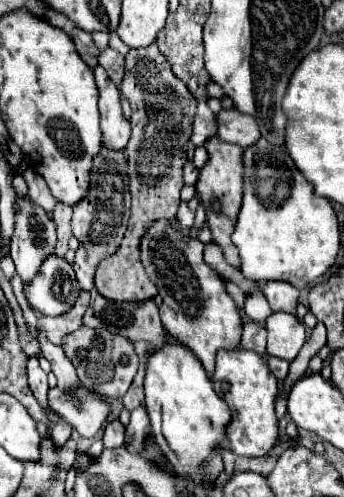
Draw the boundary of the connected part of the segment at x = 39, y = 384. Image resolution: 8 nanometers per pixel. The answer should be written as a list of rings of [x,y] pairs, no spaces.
[[[29,358],[29,388],[35,394],[37,402],[43,404],[43,408],[49,414],[51,408],[49,408],[49,402],[47,402],[47,390],[49,390],[49,386],[47,386],[47,374],[39,368],[37,358]]]

